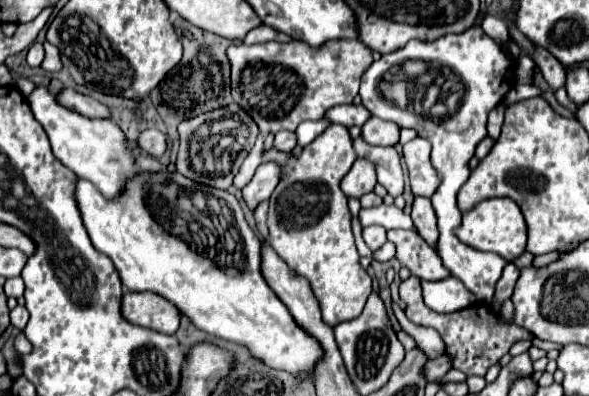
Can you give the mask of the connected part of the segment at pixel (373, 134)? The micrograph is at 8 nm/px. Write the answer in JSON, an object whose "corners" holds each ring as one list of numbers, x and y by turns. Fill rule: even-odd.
{"corners":[[371,117,363,125,363,139,373,145,397,145,401,127,397,123,381,121,379,117]]}

